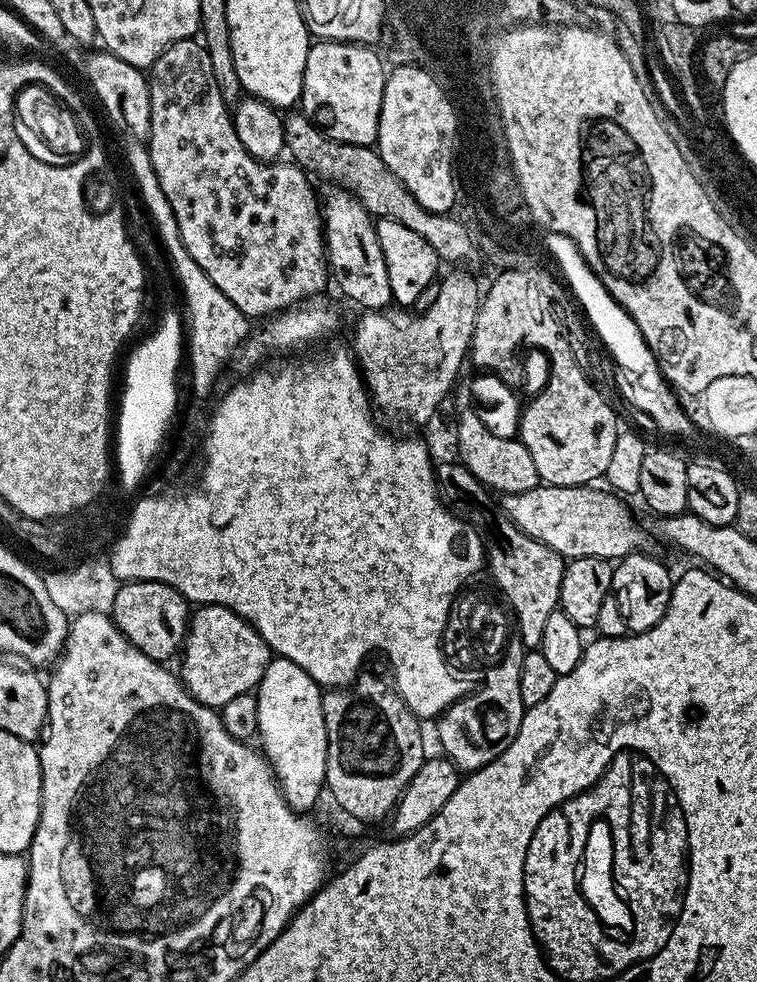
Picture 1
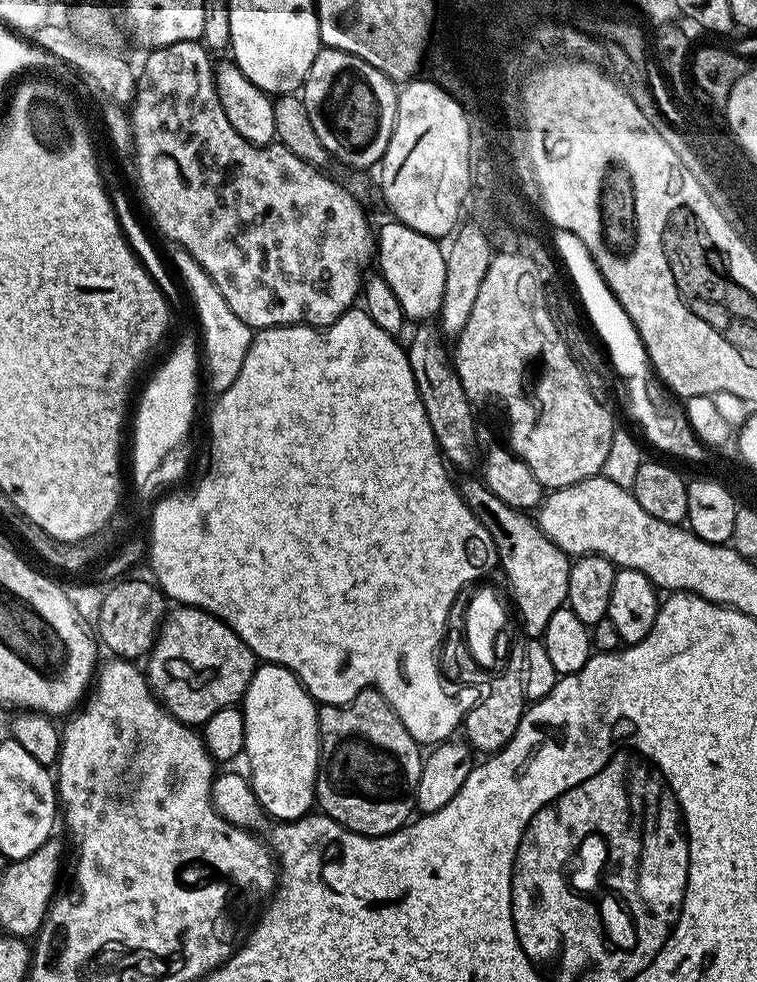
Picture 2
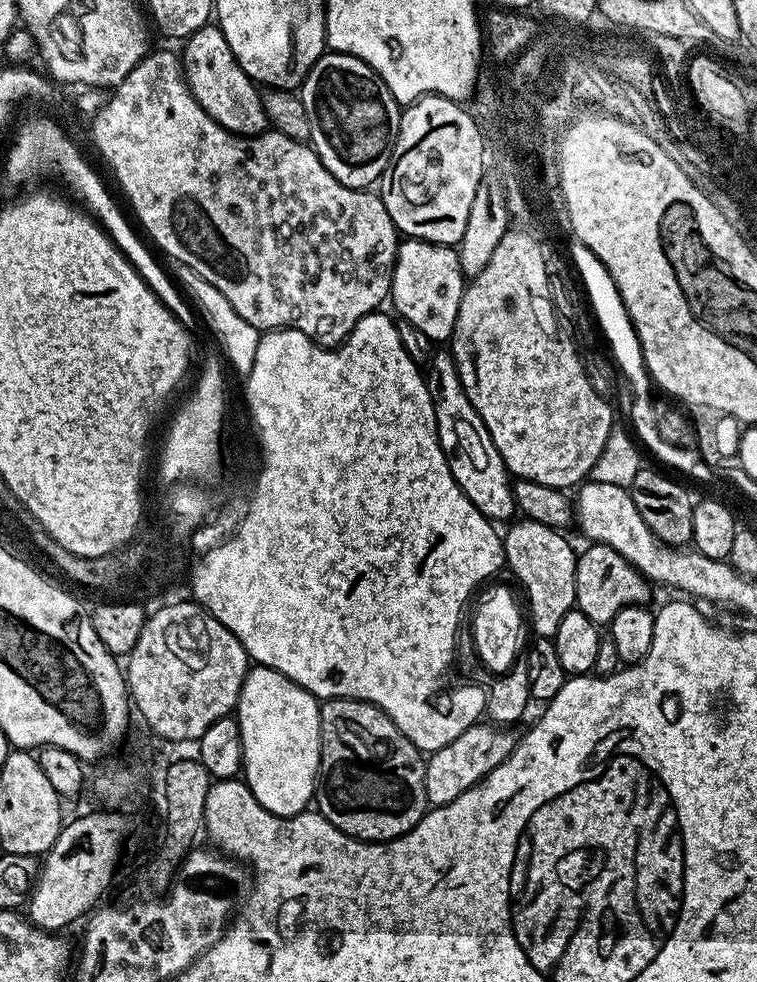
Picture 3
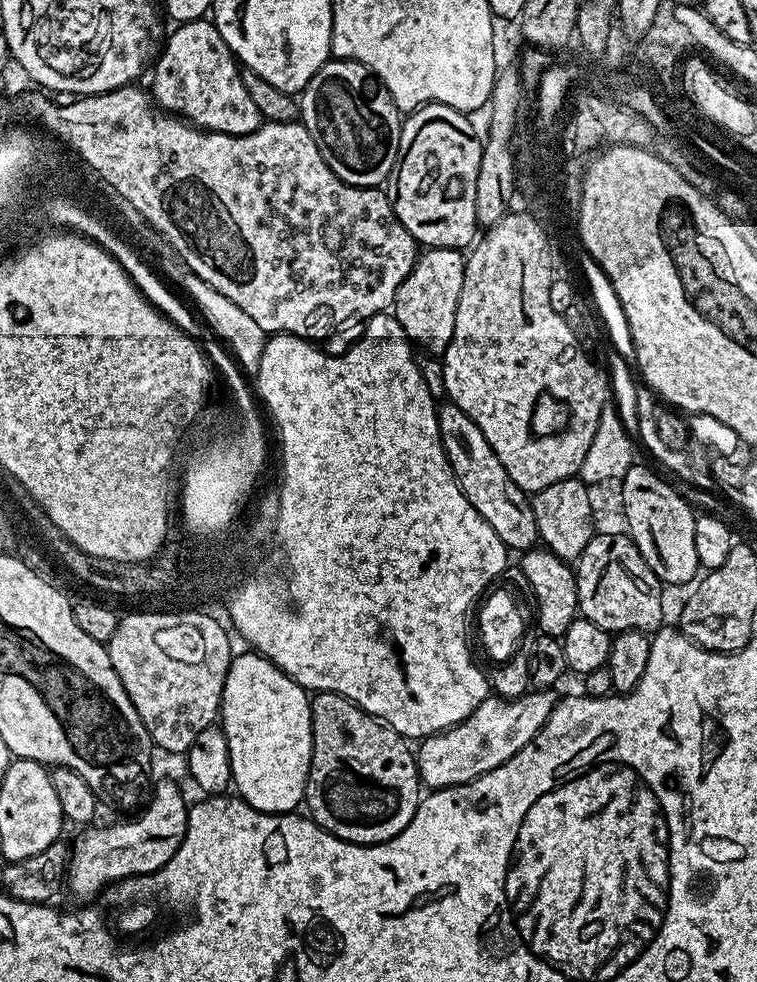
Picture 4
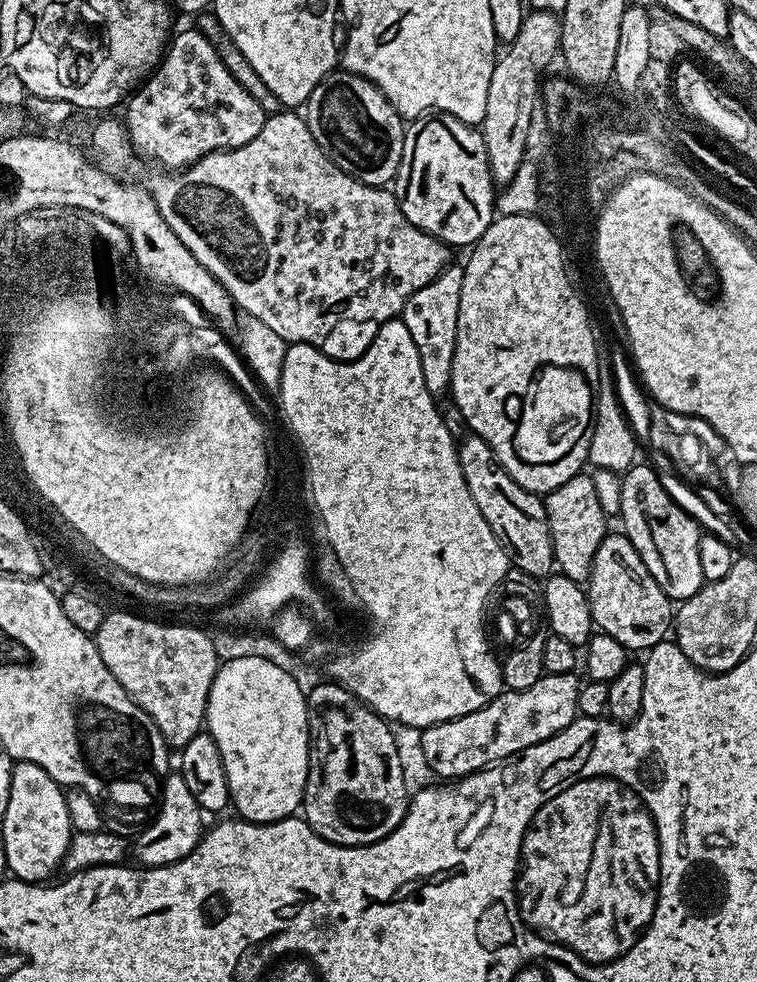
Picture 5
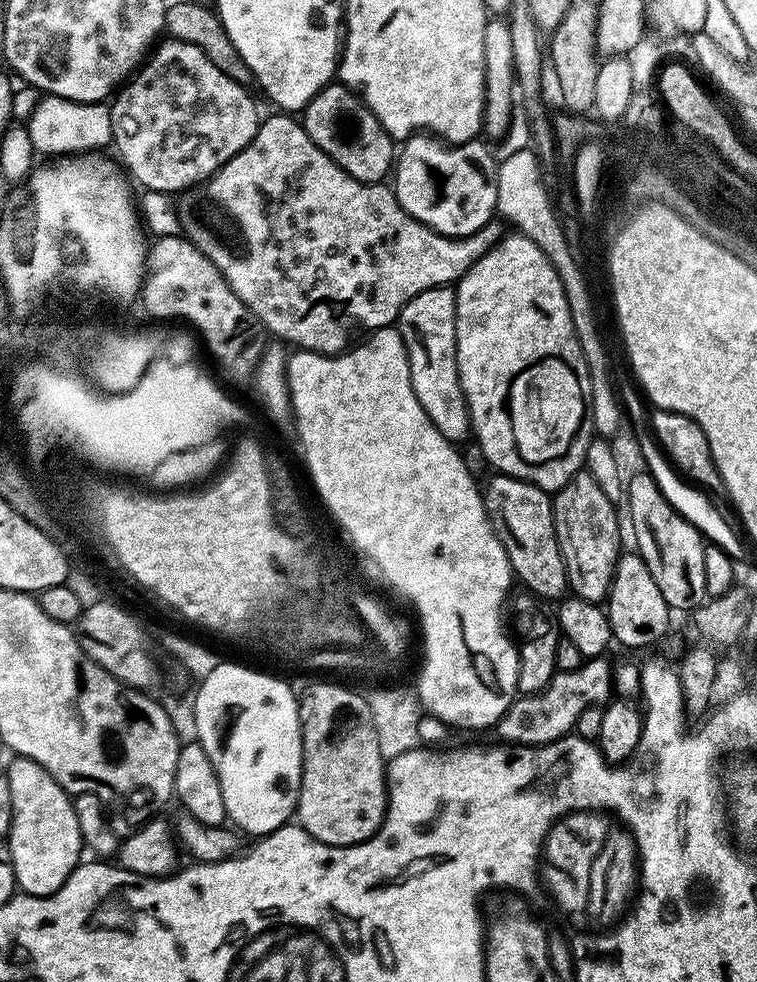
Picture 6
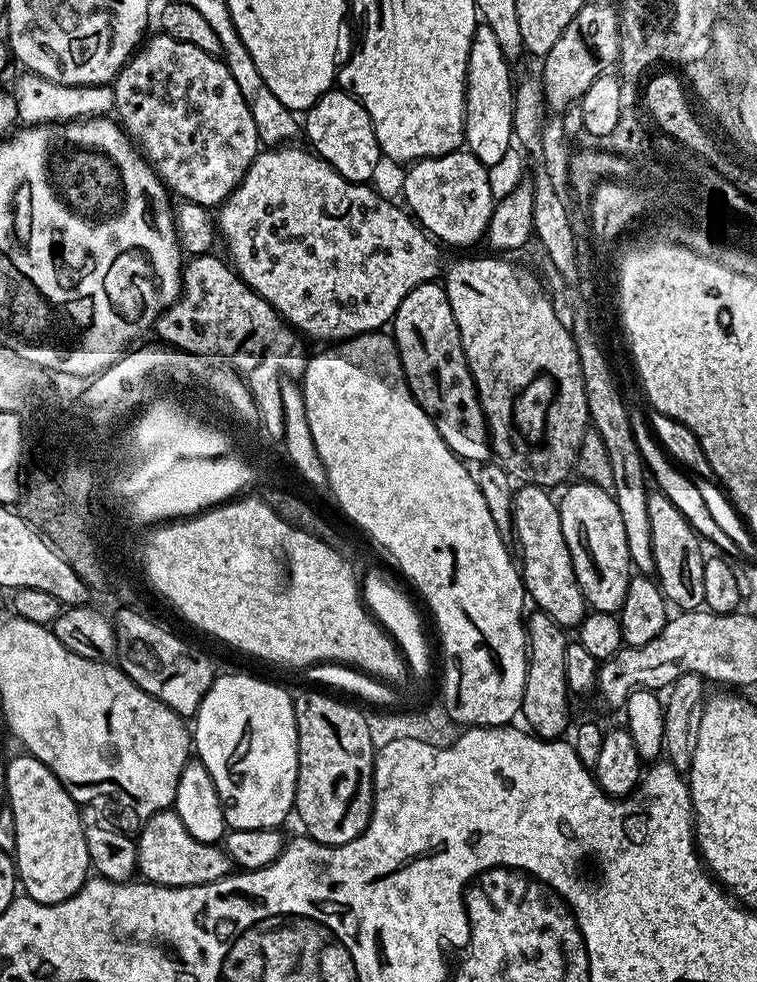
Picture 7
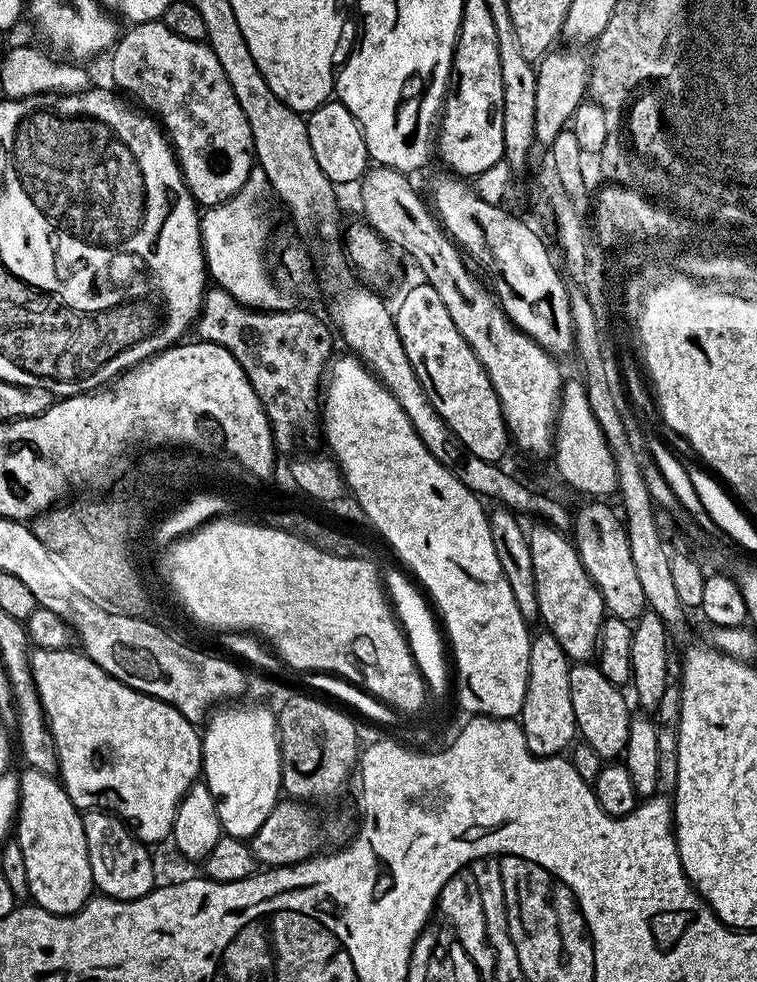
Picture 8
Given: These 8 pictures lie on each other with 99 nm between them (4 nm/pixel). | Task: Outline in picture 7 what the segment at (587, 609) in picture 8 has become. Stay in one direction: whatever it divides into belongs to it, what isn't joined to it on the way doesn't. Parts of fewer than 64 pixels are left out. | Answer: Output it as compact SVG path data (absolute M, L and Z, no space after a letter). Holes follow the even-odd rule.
M525 484L517 487L513 495L513 528L514 540L520 543L520 552L524 555L522 560L522 579L527 595L536 603L539 611L545 612L554 622L561 626L579 625L586 615L584 596L580 593L580 587L576 584L574 566L570 562L570 550L566 546L566 538L562 538L562 522L557 501L552 500L553 493L546 488L540 488L537 484Z

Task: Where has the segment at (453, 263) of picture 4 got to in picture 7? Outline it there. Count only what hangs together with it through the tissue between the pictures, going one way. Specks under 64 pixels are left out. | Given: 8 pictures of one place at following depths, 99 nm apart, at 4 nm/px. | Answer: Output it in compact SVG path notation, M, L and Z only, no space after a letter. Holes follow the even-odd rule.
M429 282L410 290L410 294L402 298L402 306L398 306L390 328L394 333L396 349L400 352L403 379L408 381L408 389L412 391L412 397L419 402L426 415L431 416L436 423L438 434L442 434L448 449L465 462L487 461L490 456L488 423L484 420L484 411L476 393L476 383L472 380L460 345L458 322L454 322L454 310L450 310L450 302L443 283Z

